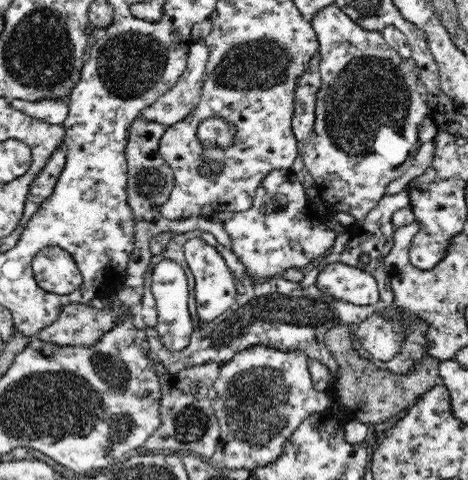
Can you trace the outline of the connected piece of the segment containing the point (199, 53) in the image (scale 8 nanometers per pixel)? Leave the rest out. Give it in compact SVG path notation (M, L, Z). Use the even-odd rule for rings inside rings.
M192 42L184 74L167 94L144 108L140 117L165 127L171 127L175 122L186 118L200 103L208 58L208 46L204 45L204 42Z

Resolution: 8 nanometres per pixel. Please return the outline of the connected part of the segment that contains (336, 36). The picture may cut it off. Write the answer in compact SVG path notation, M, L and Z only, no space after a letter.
M328 4L326 8L322 8L320 12L316 12L313 17L310 18L312 28L315 30L317 41L319 44L319 73L321 76L321 83L319 91L317 92L316 99L316 118L311 132L311 136L308 142L303 146L303 161L310 173L310 176L314 178L314 182L319 193L319 197L325 202L325 212L327 215L332 215L336 212L345 212L351 214L355 221L364 220L365 215L376 208L378 201L386 195L386 188L390 182L394 182L396 178L404 175L409 168L414 155L421 147L420 139L418 138L418 128L420 128L420 122L426 118L428 113L427 105L427 90L425 84L420 78L419 68L414 62L404 60L393 49L381 35L380 31L376 30L364 30L360 28L347 14L342 12L341 8L338 8L335 4Z

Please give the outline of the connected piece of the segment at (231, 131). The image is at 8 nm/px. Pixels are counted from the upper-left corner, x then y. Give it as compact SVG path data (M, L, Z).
M206 117L197 126L196 138L203 148L226 148L234 144L236 125L220 117Z

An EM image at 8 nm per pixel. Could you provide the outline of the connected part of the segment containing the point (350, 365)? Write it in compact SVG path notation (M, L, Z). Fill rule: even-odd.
M344 323L326 332L325 346L340 367L338 378L331 379L327 392L331 400L344 407L346 414L343 421L360 420L364 424L374 425L384 422L398 412L406 410L414 400L433 386L443 384L439 375L439 360L434 357L424 357L418 366L401 375L390 372L384 365L374 360L365 359L352 347L350 330Z

